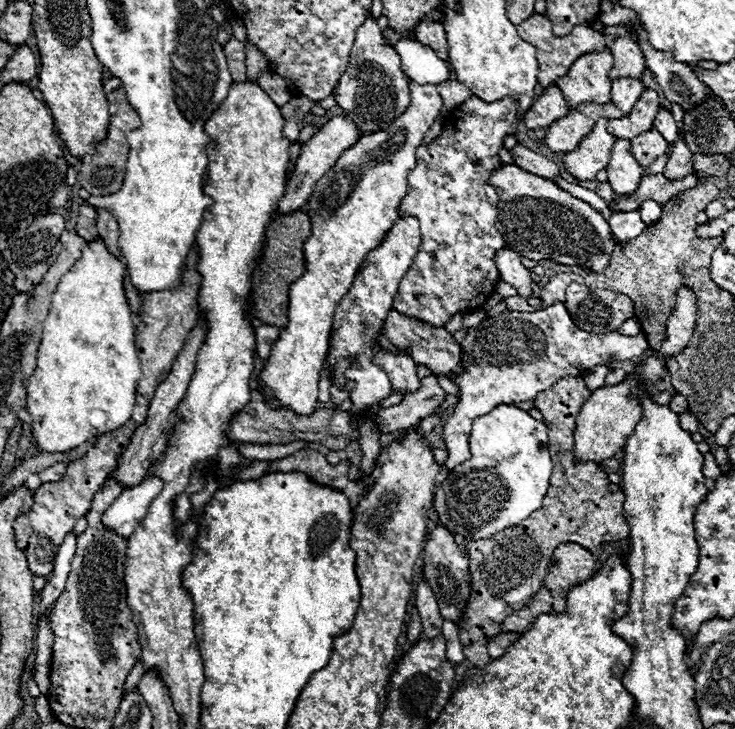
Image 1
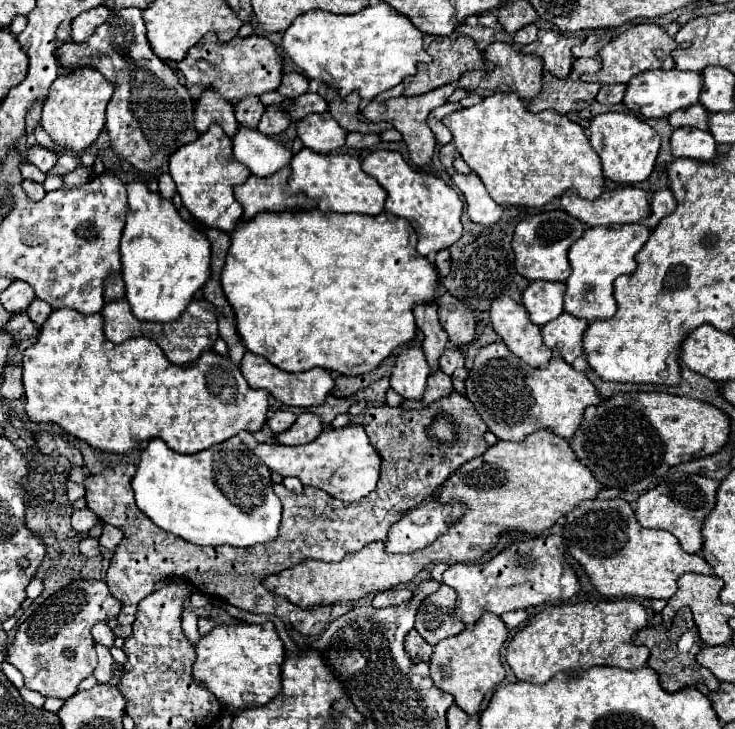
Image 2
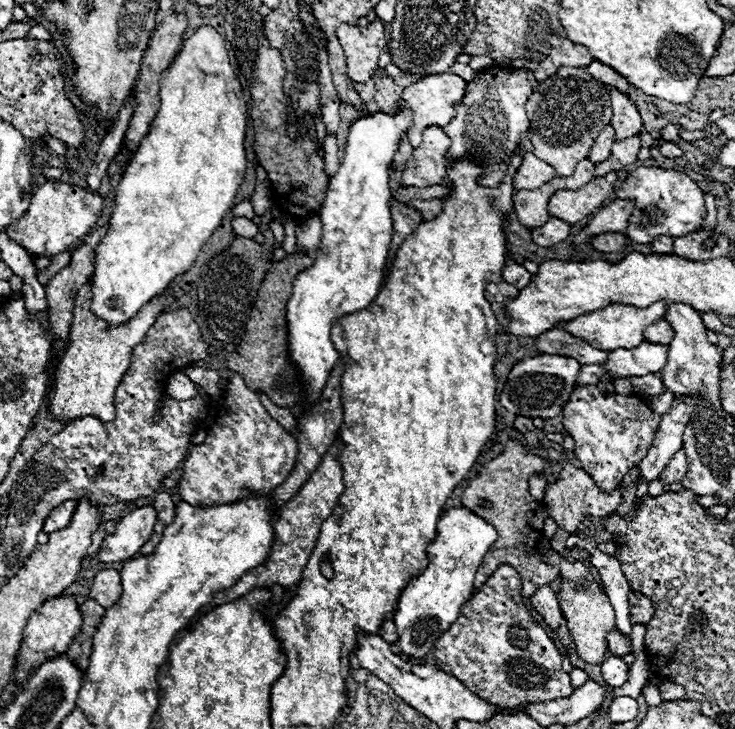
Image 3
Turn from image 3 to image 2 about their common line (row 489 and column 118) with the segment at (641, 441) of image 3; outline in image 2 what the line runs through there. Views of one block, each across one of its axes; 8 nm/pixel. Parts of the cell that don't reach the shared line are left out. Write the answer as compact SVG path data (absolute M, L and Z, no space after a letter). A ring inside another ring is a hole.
M78 578L66 588L44 600L28 620L16 632L16 640L8 646L8 662L14 664L22 676L24 686L50 698L68 700L78 684L92 676L98 658L92 640L92 626L98 622L110 622L122 610L122 604L110 594L104 580Z

